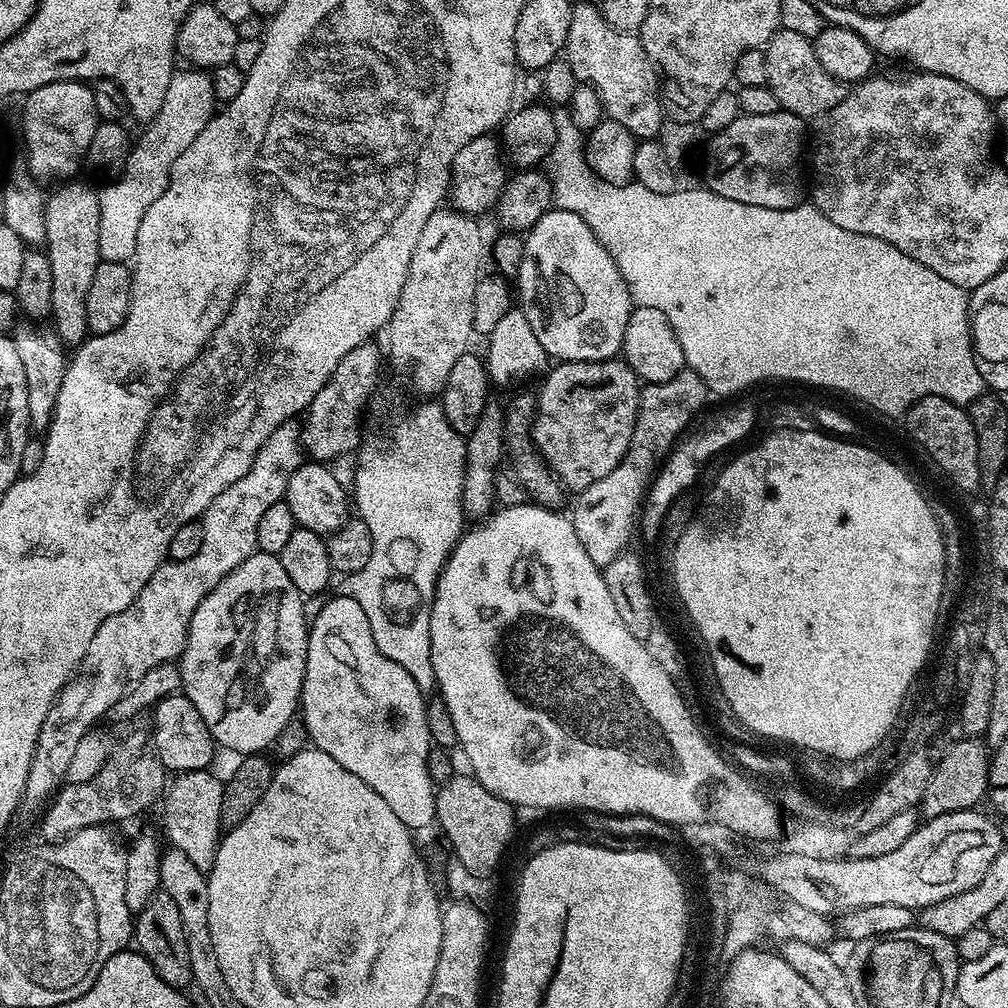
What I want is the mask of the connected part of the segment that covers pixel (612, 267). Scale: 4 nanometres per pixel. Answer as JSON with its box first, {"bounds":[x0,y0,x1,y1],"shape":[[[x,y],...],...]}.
{"bounds":[514,207,634,362],"shape":[[[553,207],[523,237],[523,252],[514,280],[520,286],[519,307],[549,357],[560,362],[613,359],[621,351],[624,331],[634,309],[634,301],[625,273],[608,253],[608,245],[575,210]]]}

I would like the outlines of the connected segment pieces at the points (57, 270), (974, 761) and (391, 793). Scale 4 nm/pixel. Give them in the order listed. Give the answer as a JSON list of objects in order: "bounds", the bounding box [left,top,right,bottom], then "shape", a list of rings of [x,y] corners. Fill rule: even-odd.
[{"bounds":[44,178,102,346],"shape":[[[72,178],[67,182],[55,185],[53,192],[46,196],[46,238],[44,244],[50,258],[50,270],[54,277],[54,298],[52,299],[51,319],[56,320],[54,331],[66,346],[79,346],[88,339],[88,323],[86,322],[86,294],[90,294],[90,282],[94,282],[94,270],[102,263],[98,246],[98,222],[100,211],[98,202],[100,193],[88,184],[79,184],[79,179]]]},{"bounds":[918,738,990,820],"shape":[[[971,738],[953,742],[933,770],[924,797],[918,805],[919,815],[924,820],[933,820],[942,814],[975,809],[977,800],[983,801],[988,790],[989,763],[990,748],[983,739]]]},{"bounds":[298,594,436,830],"shape":[[[350,594],[343,595],[326,601],[317,610],[316,617],[311,617],[308,629],[306,670],[304,671],[304,685],[300,691],[298,716],[299,719],[304,719],[302,727],[311,747],[330,754],[330,758],[334,758],[334,762],[338,762],[338,766],[346,766],[346,770],[350,770],[350,774],[358,774],[358,778],[362,778],[362,782],[366,782],[366,786],[370,786],[370,790],[374,790],[374,794],[378,794],[378,798],[383,798],[386,806],[390,806],[390,810],[394,810],[394,814],[398,814],[398,818],[402,818],[402,822],[407,828],[419,830],[419,828],[426,827],[428,823],[431,825],[436,819],[436,788],[428,773],[428,751],[434,745],[426,722],[428,713],[426,696],[425,693],[418,690],[418,682],[414,682],[414,678],[410,678],[410,674],[406,670],[402,670],[402,666],[398,666],[398,662],[386,658],[386,654],[382,654],[382,650],[378,650],[378,646],[374,642],[374,634],[370,634],[370,622],[366,622],[366,610],[362,610],[362,606],[358,606],[358,602]]]}]

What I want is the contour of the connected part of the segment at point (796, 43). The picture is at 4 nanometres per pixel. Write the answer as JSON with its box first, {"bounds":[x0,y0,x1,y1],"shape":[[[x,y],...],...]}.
{"bounds":[763,28,846,118],"shape":[[[781,28],[772,35],[763,49],[766,58],[767,87],[778,98],[781,109],[792,112],[795,116],[823,118],[827,112],[834,110],[838,102],[846,95],[846,85],[843,80],[826,74],[822,62],[818,62],[818,54],[814,54],[812,41],[802,34],[794,34],[794,30]]]}

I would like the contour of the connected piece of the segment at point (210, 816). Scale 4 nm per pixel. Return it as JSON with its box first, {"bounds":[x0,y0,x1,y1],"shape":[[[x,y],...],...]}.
{"bounds":[162,771,224,873],"shape":[[[211,771],[182,772],[171,781],[170,787],[162,797],[164,808],[164,832],[168,835],[168,844],[182,850],[194,866],[202,873],[209,873],[214,866],[216,851],[222,839],[222,794],[224,785],[221,777],[211,776]]]}

